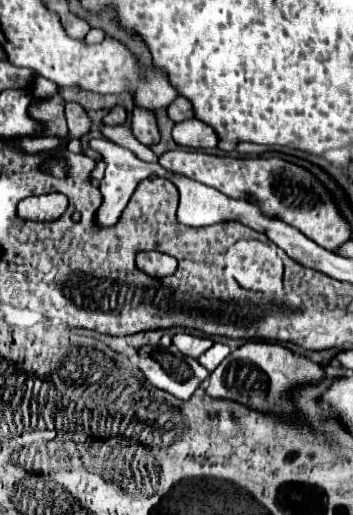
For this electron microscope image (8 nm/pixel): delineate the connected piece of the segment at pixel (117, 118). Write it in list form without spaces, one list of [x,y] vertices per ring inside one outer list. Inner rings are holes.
[[[116,105],[107,116],[104,117],[103,123],[105,125],[115,126],[120,125],[125,122],[127,118],[127,113],[125,109],[120,106]]]

